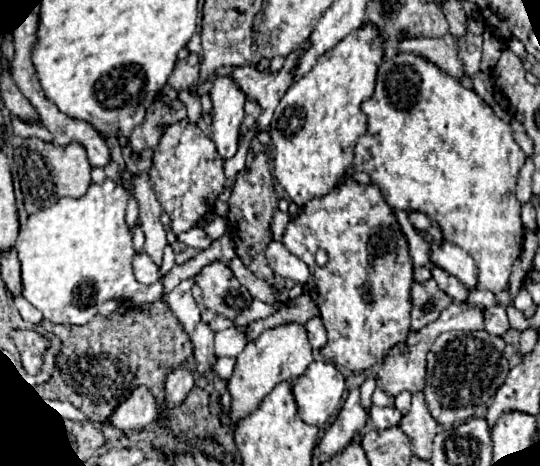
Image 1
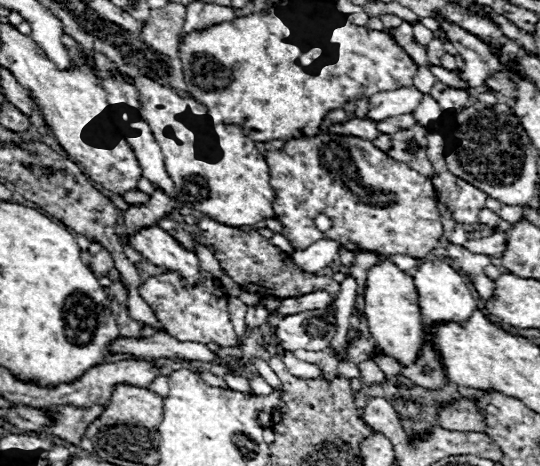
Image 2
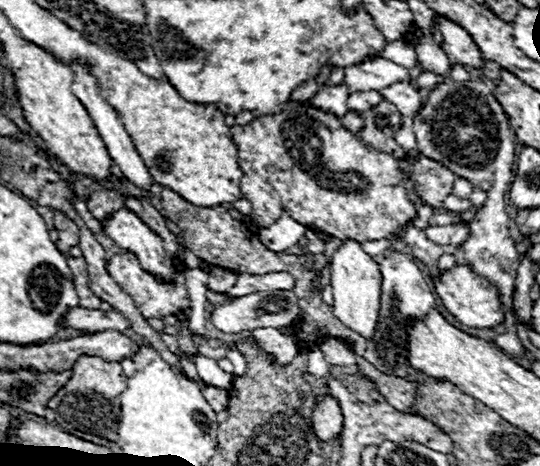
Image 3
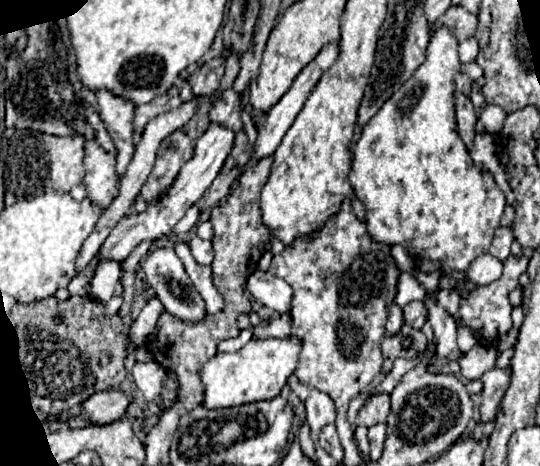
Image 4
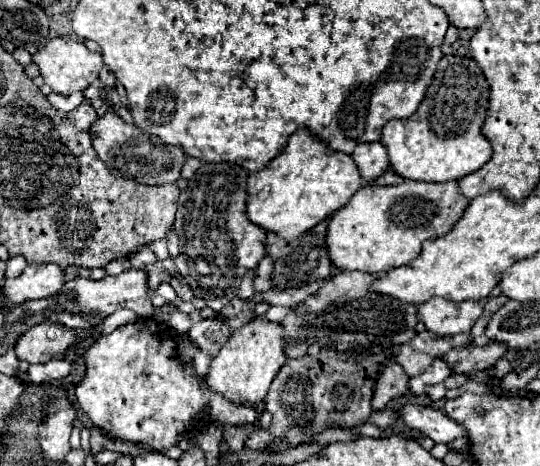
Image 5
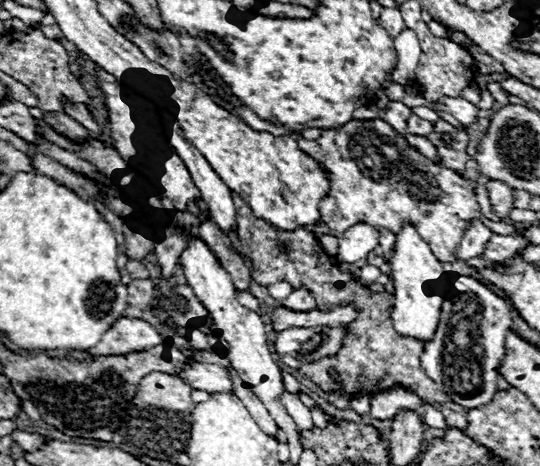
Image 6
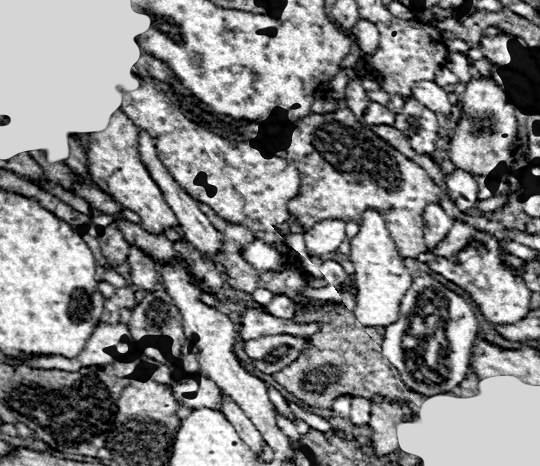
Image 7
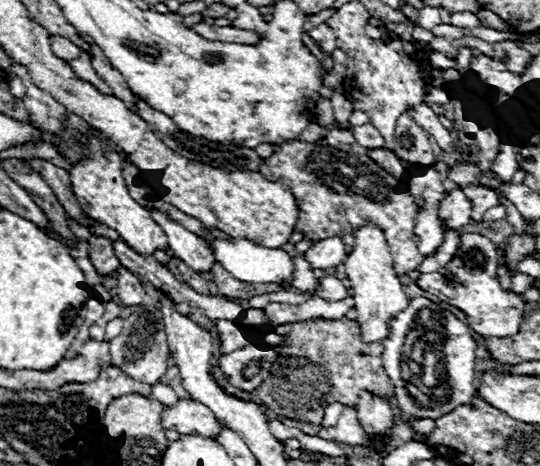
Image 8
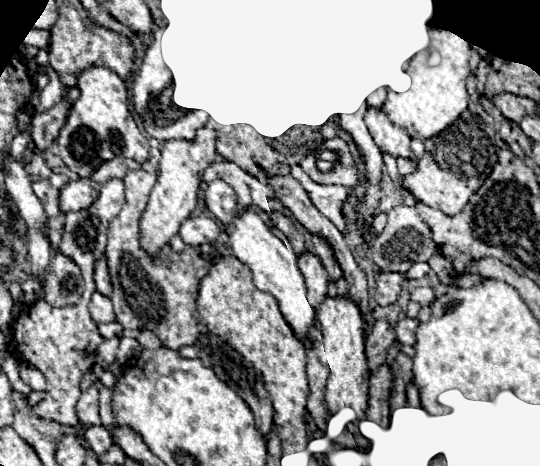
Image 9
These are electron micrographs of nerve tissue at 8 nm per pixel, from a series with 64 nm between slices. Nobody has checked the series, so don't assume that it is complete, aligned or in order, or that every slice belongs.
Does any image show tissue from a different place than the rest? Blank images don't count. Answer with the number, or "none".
5

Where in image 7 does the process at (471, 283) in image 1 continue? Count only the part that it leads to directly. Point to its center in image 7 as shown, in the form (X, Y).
(430, 94)

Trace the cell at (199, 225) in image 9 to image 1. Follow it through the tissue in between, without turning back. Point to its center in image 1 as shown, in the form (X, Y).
(286, 266)

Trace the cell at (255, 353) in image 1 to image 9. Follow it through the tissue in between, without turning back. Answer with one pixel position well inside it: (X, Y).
(172, 199)

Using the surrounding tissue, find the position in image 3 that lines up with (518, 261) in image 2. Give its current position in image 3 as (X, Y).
(476, 253)

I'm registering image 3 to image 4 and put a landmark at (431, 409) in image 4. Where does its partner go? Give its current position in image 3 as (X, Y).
(462, 119)

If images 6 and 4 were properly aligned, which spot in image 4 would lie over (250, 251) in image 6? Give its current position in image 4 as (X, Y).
(235, 195)

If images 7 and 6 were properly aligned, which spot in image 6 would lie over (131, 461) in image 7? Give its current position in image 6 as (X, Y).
(149, 446)

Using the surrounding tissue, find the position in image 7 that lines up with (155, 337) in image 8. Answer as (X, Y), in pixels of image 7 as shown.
(169, 323)

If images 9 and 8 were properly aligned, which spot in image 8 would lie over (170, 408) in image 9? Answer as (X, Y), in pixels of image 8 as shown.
(249, 89)

